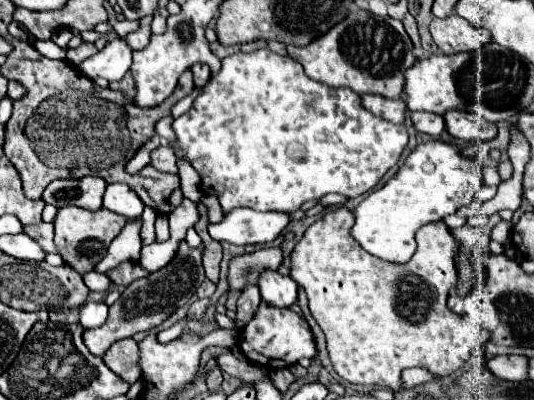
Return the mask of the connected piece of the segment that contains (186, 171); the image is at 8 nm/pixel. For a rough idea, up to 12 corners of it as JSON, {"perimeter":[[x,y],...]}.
{"perimeter":[[189,163],[179,167],[183,195],[193,201],[201,199],[197,171]]}

